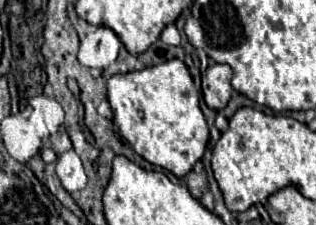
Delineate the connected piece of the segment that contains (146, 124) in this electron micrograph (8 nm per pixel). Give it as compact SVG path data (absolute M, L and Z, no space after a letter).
M179 59L165 61L161 65L145 67L141 71L125 73L125 75L113 75L107 81L107 99L113 109L113 123L117 129L117 135L129 143L129 147L147 159L153 165L159 165L167 171L171 171L175 177L187 175L193 165L203 157L207 141L209 141L209 127L203 113L201 113L201 93L194 84L187 65Z

